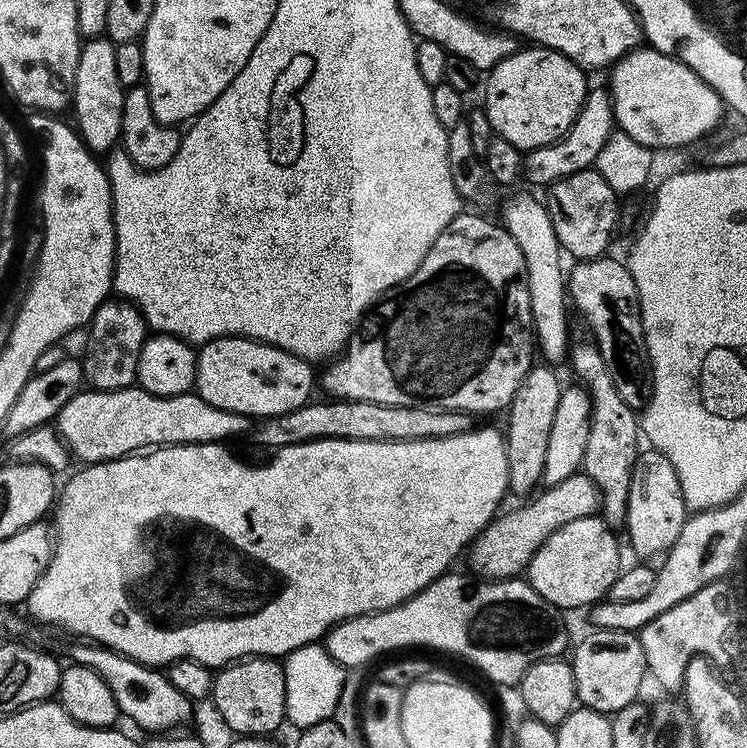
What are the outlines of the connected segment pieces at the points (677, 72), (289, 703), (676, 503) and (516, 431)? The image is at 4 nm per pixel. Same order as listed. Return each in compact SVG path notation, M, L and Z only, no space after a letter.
M651 46L641 47L616 61L610 69L610 75L610 95L617 117L623 118L625 129L640 134L644 128L644 116L640 111L644 108L645 114L652 119L654 131L672 135L647 137L646 143L653 150L678 147L680 140L676 135L691 128L693 138L702 139L719 122L720 115L726 112L724 101L709 84L702 82L702 78L698 78L685 64L671 56L663 56Z
M317 642L296 648L283 661L286 678L286 720L296 730L314 726L323 720L333 719L344 692L346 669L331 657L323 643Z
M643 449L636 457L631 472L630 494L627 496L626 533L633 550L643 559L667 553L677 540L688 517L688 507L678 482L675 464L660 451Z
M533 366L526 374L522 386L514 394L512 403L506 409L508 428L506 443L508 446L508 486L518 495L527 497L531 488L539 489L544 479L546 466L546 446L550 442L550 425L554 422L554 410L558 410L558 398L562 383L556 377L557 370L552 366Z

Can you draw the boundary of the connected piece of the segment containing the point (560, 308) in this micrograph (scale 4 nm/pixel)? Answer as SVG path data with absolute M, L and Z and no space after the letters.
M514 196L502 210L502 226L514 238L526 260L527 289L530 293L533 333L540 353L550 364L559 364L570 350L568 340L568 295L566 272L562 270L564 259L557 235L554 233L549 209L530 196Z

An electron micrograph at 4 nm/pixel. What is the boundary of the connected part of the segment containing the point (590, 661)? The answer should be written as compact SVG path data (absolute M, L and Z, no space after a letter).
M598 628L575 648L570 656L577 701L583 707L615 714L626 706L637 703L640 687L644 684L648 666L643 654L642 642L635 632Z

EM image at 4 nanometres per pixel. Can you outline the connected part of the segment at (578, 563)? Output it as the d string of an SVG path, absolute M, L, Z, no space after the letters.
M599 515L566 522L534 554L526 579L538 595L561 610L584 608L603 601L621 571L617 533Z

